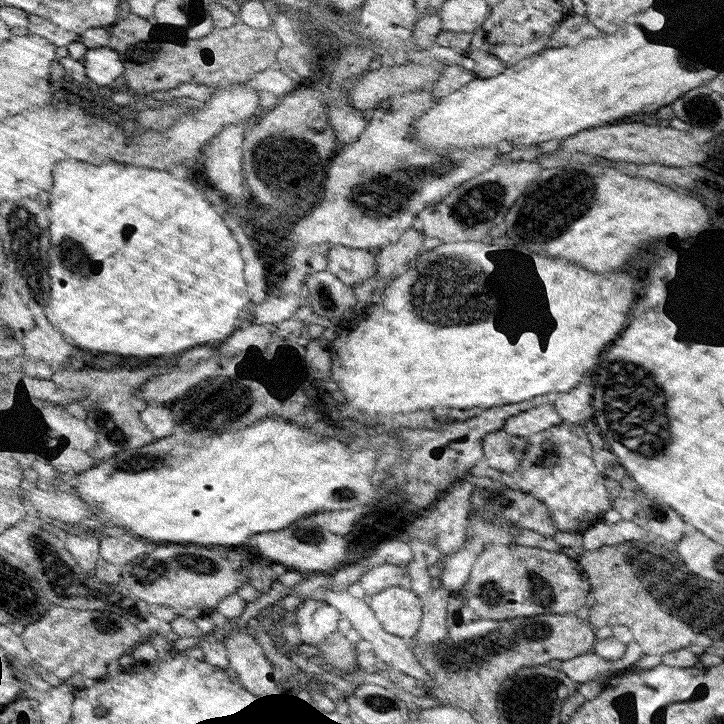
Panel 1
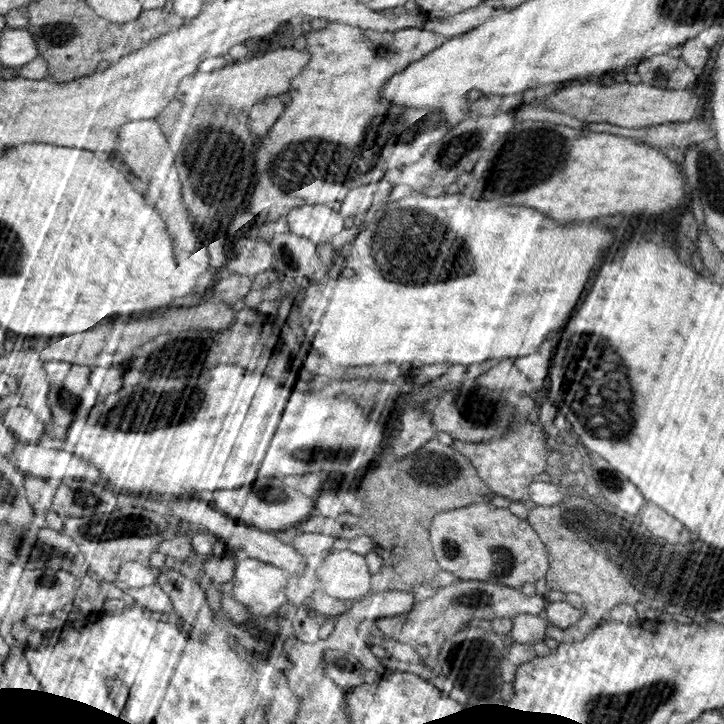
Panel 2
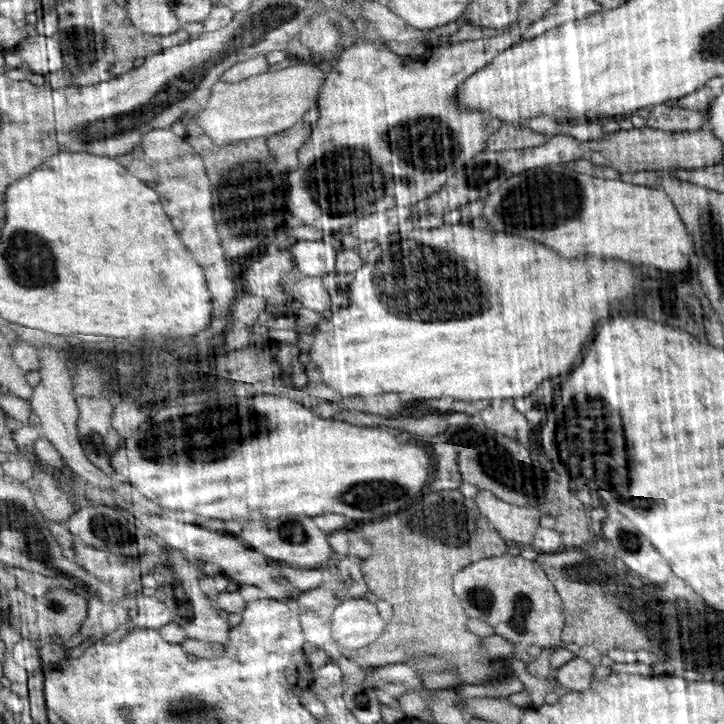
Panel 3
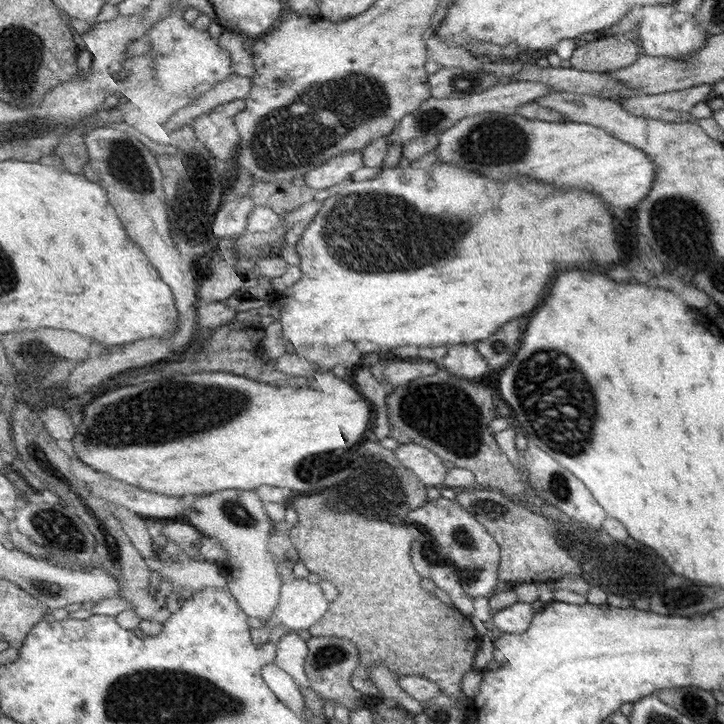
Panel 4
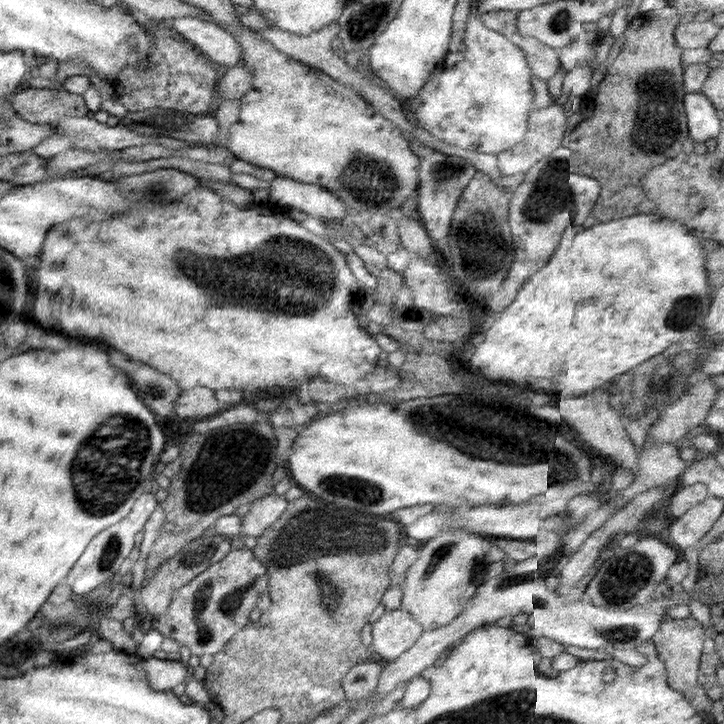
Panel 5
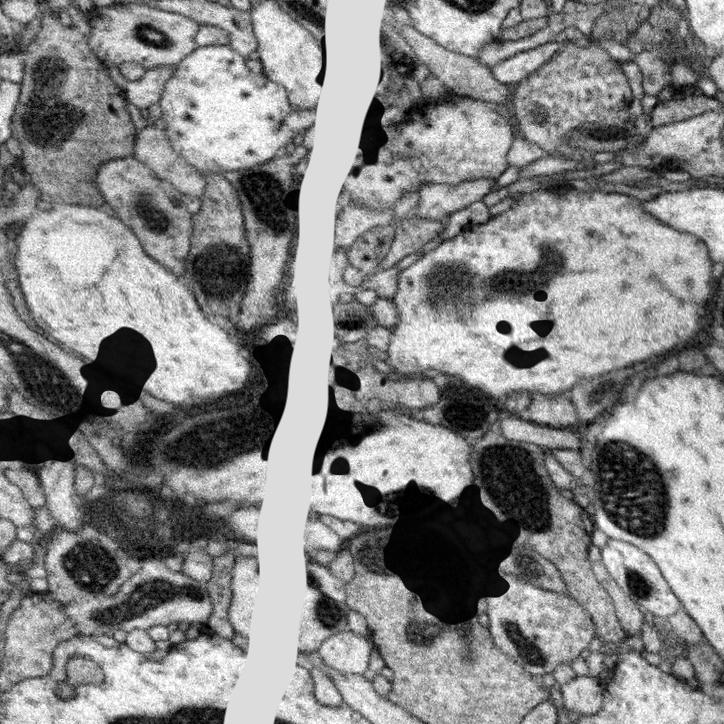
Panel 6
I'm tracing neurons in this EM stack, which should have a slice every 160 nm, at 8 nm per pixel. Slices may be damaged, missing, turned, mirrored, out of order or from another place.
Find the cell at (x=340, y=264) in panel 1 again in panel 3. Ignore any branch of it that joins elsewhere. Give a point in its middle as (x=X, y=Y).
(x=314, y=259)

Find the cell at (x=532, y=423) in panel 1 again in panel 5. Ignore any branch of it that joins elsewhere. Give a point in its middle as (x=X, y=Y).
(x=198, y=403)

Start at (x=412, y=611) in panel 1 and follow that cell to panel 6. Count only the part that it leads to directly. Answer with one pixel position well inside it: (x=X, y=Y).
(x=347, y=652)

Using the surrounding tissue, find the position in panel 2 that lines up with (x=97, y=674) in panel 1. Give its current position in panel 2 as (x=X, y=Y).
(x=47, y=632)

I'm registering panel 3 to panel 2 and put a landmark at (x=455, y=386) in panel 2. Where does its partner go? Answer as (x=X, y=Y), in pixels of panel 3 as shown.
(x=443, y=426)

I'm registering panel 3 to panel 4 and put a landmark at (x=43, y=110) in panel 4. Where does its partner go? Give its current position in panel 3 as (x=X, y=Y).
(x=100, y=111)

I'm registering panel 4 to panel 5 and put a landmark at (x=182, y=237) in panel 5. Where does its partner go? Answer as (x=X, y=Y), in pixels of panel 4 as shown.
(x=484, y=187)

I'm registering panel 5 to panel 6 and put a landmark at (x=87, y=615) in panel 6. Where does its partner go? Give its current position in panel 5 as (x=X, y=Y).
(x=619, y=631)

